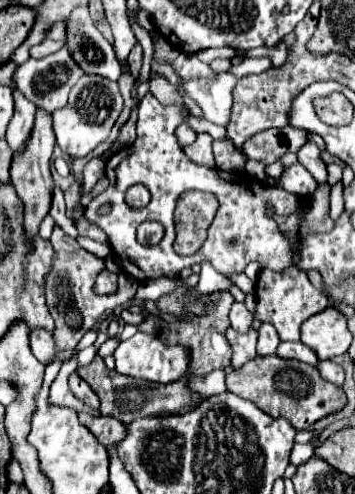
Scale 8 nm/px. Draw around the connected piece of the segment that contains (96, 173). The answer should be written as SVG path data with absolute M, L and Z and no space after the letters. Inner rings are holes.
M96 156L86 164L80 184L81 195L90 193L96 182L105 175L105 163L106 160L103 157Z

